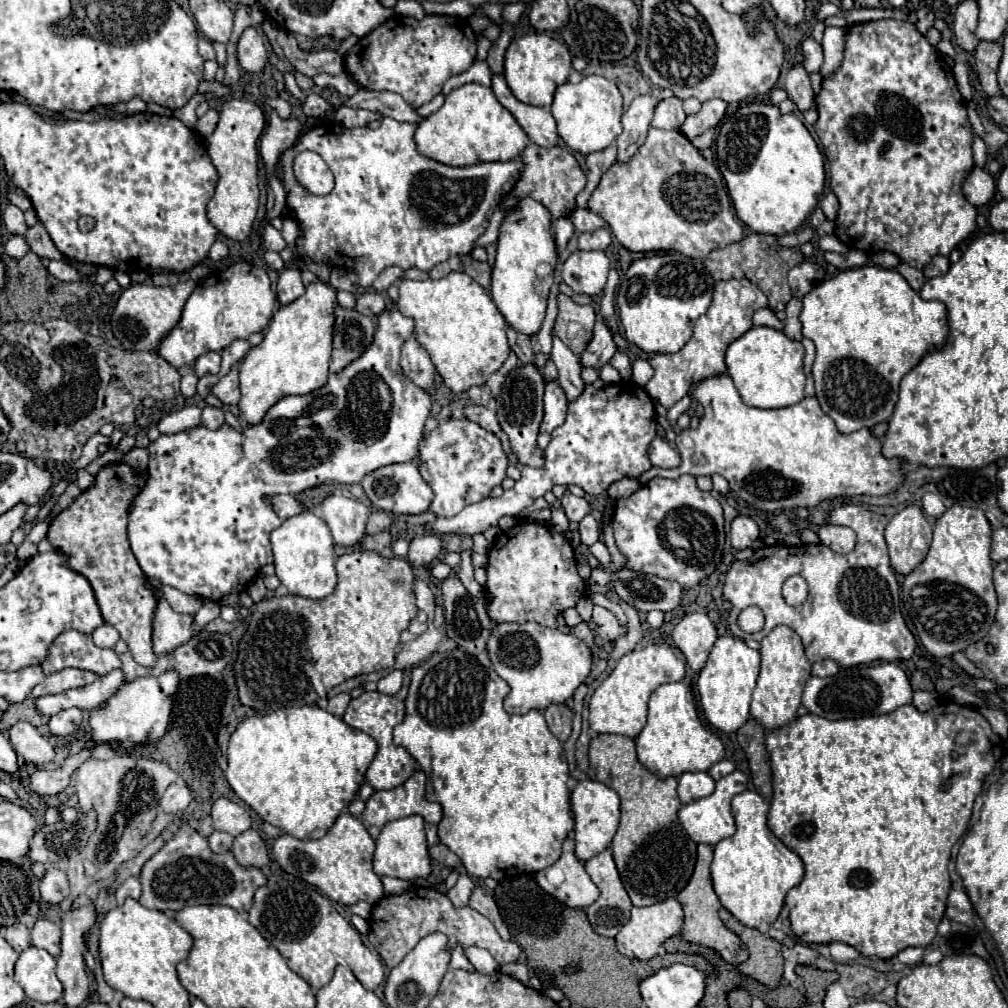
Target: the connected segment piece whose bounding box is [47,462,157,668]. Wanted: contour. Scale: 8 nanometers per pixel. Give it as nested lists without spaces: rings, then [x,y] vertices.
[[[125,462],[103,466],[95,476],[95,484],[81,492],[71,506],[53,518],[47,540],[59,554],[65,556],[65,564],[71,570],[87,578],[95,592],[103,620],[119,630],[121,640],[127,642],[135,662],[145,668],[153,668],[157,656],[151,648],[151,632],[157,596],[147,584],[147,576],[139,568],[127,538],[129,508],[133,498],[143,490],[147,478],[147,472],[137,472]]]

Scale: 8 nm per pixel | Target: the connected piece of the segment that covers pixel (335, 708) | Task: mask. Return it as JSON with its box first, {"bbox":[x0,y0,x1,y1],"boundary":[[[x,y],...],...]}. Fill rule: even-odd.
{"bbox":[327,694,351,716],"boundary":[[[337,694],[337,696],[329,698],[329,706],[327,706],[327,710],[329,710],[331,714],[335,714],[335,716],[343,716],[343,712],[347,710],[349,700],[351,700],[349,694]]]}

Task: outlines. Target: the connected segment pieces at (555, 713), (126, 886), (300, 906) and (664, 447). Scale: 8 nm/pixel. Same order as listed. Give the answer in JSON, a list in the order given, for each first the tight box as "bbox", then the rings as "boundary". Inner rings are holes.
[{"bbox":[543,704,573,742],"boundary":[[[551,704],[543,714],[545,714],[549,730],[561,742],[565,742],[569,738],[569,734],[571,734],[571,716],[573,716],[573,712],[569,710],[569,706],[565,706],[565,704]]]},{"bbox":[115,878,141,904],"boundary":[[[127,878],[117,890],[115,890],[115,902],[117,904],[123,904],[125,898],[135,898],[139,900],[141,896],[141,884],[137,878]]]},{"bbox":[247,874,385,990],"boundary":[[[273,874],[273,880],[255,892],[247,916],[261,936],[281,952],[287,966],[315,990],[333,978],[338,964],[347,964],[367,990],[375,990],[385,978],[378,954],[363,944],[361,934],[311,884],[291,874]]]},{"bbox":[649,436,681,468],"boundary":[[[655,436],[649,446],[649,460],[653,466],[661,468],[677,468],[681,464],[681,456],[677,448],[673,448],[663,436]]]}]

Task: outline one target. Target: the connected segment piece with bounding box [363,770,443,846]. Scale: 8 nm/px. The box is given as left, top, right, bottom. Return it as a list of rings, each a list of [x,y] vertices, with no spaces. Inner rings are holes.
[[[421,770],[413,772],[411,778],[407,778],[401,786],[393,788],[393,790],[379,790],[375,792],[367,802],[365,802],[365,810],[363,810],[363,824],[367,828],[367,832],[371,834],[371,838],[377,838],[381,828],[391,822],[391,820],[397,820],[397,818],[407,818],[411,814],[419,814],[423,816],[425,820],[425,832],[427,832],[427,844],[429,846],[435,846],[439,844],[439,838],[437,838],[437,824],[439,820],[443,818],[443,810],[439,804],[435,802],[427,802],[425,800],[425,774]]]

